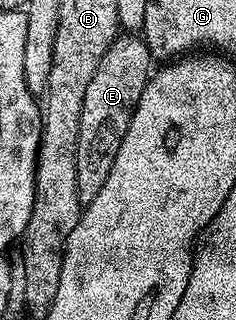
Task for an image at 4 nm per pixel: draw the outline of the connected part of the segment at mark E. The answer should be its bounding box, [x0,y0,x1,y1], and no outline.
[76,34,152,186]

